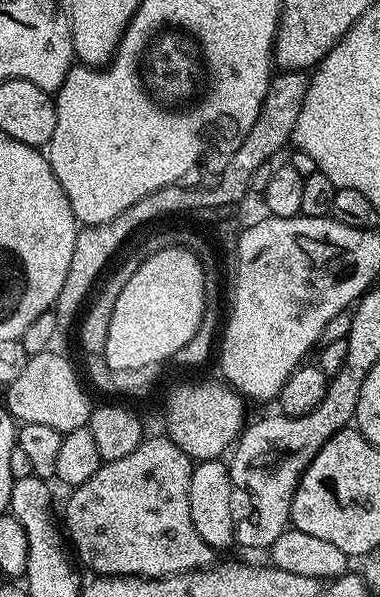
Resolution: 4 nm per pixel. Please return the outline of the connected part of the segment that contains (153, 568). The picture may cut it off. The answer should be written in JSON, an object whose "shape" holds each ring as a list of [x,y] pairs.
{"shape":[[[161,435],[161,437],[146,436],[142,440],[141,445],[135,447],[135,451],[131,451],[131,455],[123,455],[123,459],[106,461],[101,464],[99,471],[95,471],[95,475],[91,475],[91,479],[87,479],[87,483],[76,486],[70,492],[73,494],[65,501],[65,525],[63,521],[63,529],[67,534],[68,544],[71,546],[76,560],[82,566],[85,564],[93,572],[93,575],[100,575],[102,577],[174,577],[177,573],[192,573],[198,569],[210,568],[215,561],[215,558],[213,558],[215,557],[215,551],[210,545],[203,543],[199,531],[195,531],[195,523],[191,523],[189,484],[191,483],[193,466],[194,462],[191,458],[165,435]]]}

